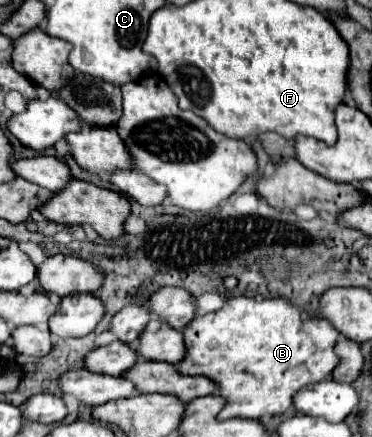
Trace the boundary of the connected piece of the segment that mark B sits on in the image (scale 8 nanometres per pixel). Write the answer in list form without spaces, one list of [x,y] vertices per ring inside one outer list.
[[[230,297],[222,309],[194,317],[184,329],[186,355],[176,363],[178,373],[182,375],[204,375],[216,383],[218,395],[226,401],[218,419],[262,419],[266,415],[280,415],[290,409],[292,397],[296,391],[310,383],[324,381],[332,375],[332,369],[338,365],[334,345],[338,331],[322,319],[312,319],[300,323],[300,311],[286,299],[254,299],[254,297]]]

